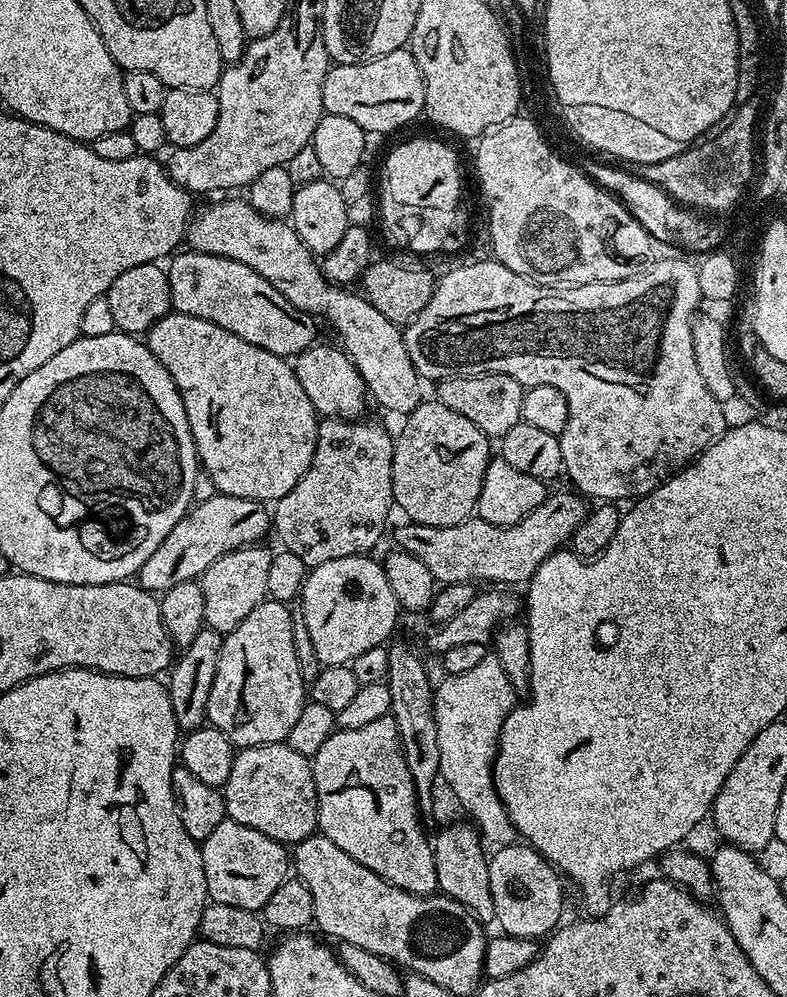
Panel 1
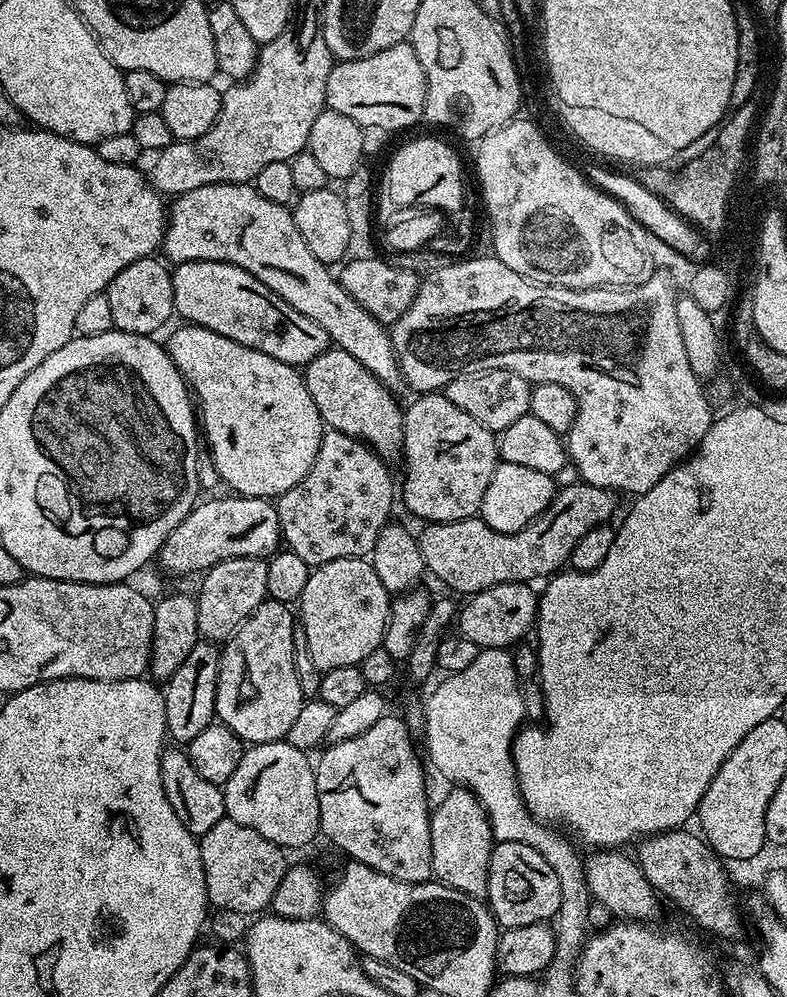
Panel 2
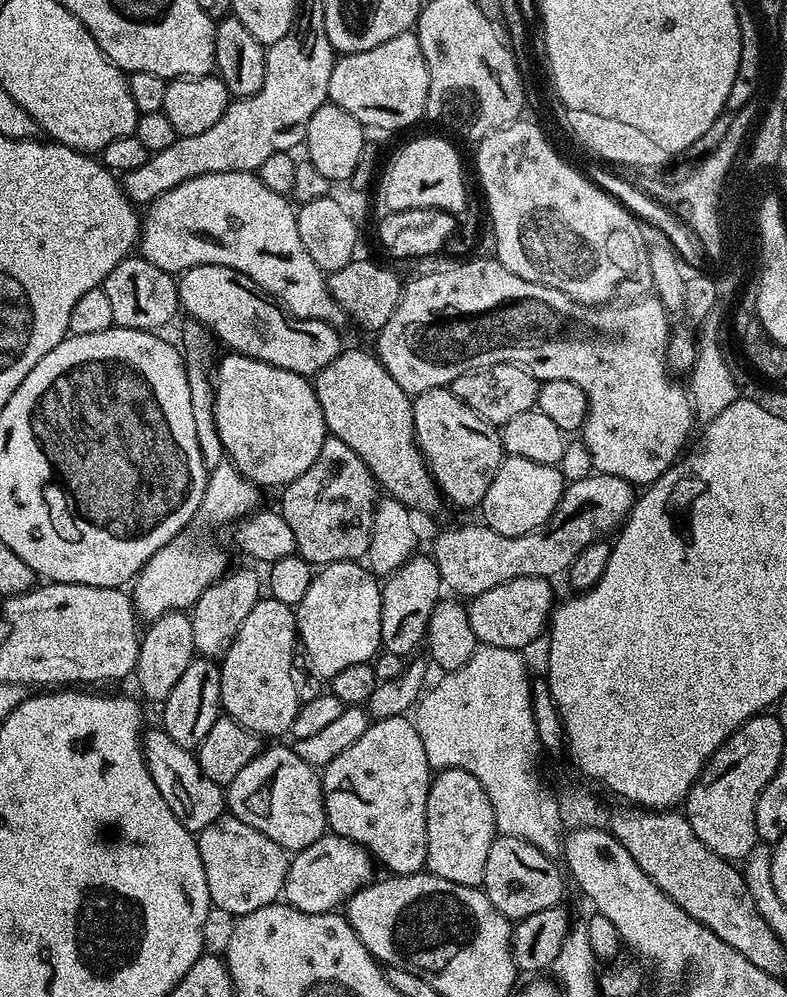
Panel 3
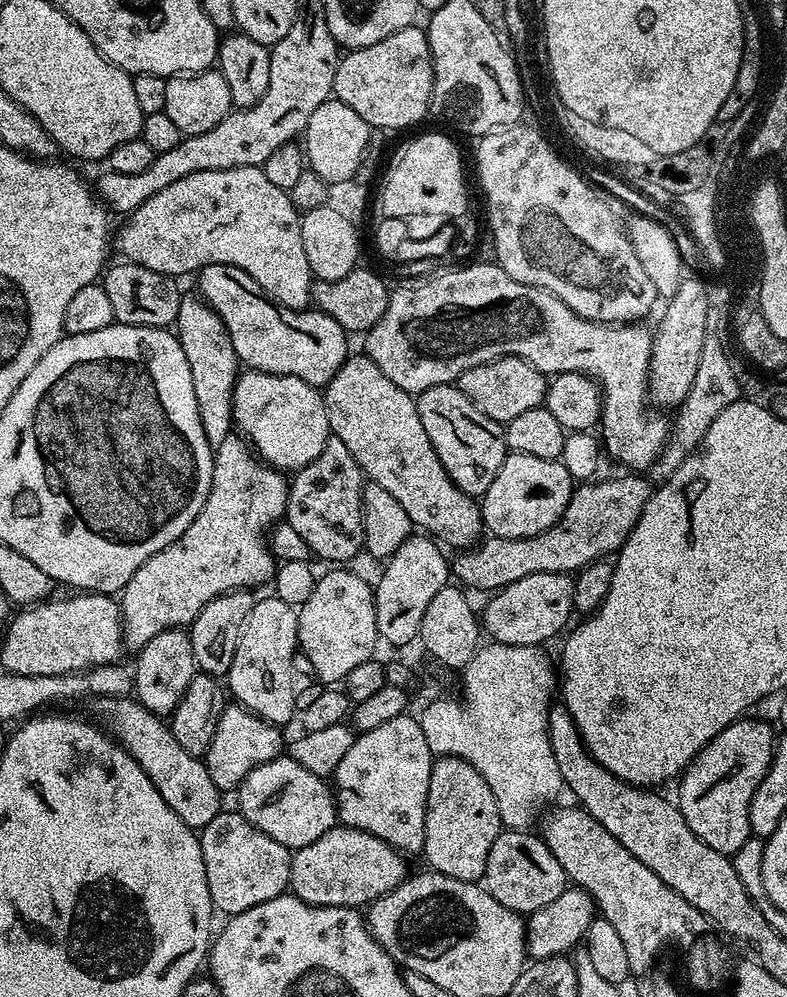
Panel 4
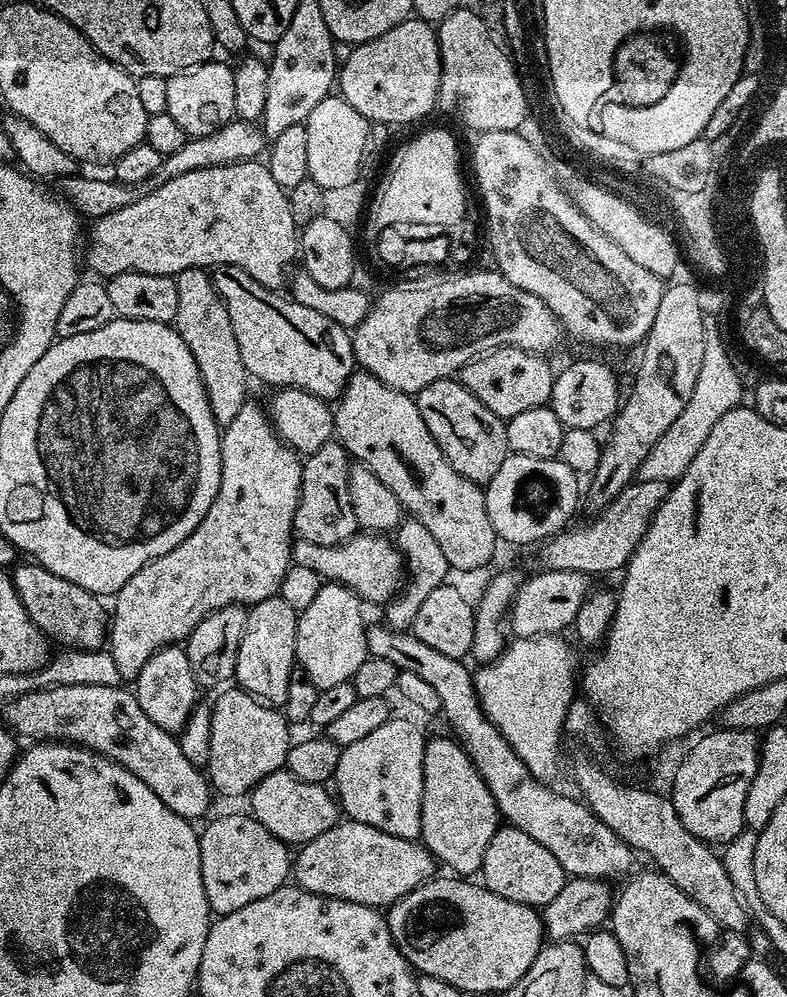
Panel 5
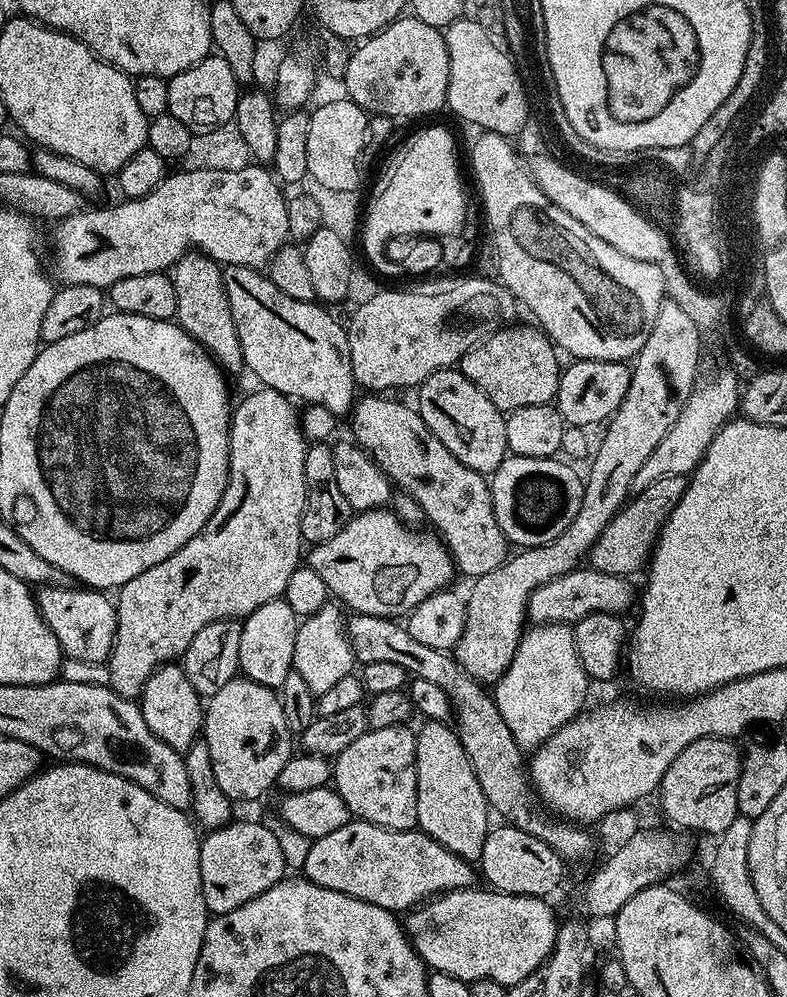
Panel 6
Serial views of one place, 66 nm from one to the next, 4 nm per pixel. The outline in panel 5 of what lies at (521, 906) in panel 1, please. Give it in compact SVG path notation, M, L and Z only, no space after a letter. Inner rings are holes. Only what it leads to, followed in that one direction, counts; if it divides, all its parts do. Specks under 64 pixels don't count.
M511 826L497 828L494 838L490 838L490 846L486 846L486 858L482 858L479 875L484 887L494 894L510 902L528 904L537 910L543 909L550 898L558 895L566 879L558 858L554 858L546 846L534 842L530 834L522 834L522 830Z

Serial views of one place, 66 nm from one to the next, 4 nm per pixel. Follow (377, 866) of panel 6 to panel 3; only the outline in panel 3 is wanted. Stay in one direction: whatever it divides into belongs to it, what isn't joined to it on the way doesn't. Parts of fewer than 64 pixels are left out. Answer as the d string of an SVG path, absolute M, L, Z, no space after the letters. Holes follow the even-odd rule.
M326 834L289 859L282 896L292 907L306 914L334 912L347 905L358 890L372 883L372 868L372 855L362 845L350 842L350 838Z

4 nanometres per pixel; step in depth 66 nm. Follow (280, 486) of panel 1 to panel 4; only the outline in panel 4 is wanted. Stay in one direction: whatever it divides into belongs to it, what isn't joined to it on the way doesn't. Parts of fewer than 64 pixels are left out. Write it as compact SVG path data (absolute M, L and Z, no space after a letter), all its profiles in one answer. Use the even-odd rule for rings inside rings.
M244 370L236 377L232 396L232 423L235 431L247 440L255 455L270 468L299 470L314 462L326 446L328 437L328 407L324 393L317 385L302 382L302 378Z

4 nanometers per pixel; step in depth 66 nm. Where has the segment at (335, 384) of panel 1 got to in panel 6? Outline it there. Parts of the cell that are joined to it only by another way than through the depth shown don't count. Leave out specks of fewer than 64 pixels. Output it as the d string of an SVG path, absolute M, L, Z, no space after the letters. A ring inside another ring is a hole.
M364 394L350 413L351 439L359 444L392 481L422 506L424 519L433 524L448 552L455 571L469 578L490 574L510 552L498 526L492 505L492 490L485 473L470 470L434 438L415 407L407 408L384 394Z

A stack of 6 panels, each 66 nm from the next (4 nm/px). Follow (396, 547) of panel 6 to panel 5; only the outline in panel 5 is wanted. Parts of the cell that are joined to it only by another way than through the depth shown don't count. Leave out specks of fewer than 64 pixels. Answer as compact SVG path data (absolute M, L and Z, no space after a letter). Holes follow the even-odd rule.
M357 534L351 536L345 544L318 546L314 542L293 539L292 564L310 566L325 581L333 584L345 584L356 593L361 601L369 605L387 605L395 597L406 580L406 568L395 543L384 534Z

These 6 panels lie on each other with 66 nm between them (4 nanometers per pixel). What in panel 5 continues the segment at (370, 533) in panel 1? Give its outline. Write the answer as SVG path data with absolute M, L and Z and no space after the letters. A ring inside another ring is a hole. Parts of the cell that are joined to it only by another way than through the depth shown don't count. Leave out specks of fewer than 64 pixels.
M327 440L318 450L307 453L303 461L302 486L298 498L298 510L292 519L295 535L318 546L345 544L351 536L357 535L358 525L354 518L354 506L350 506L348 469L350 457L339 440Z

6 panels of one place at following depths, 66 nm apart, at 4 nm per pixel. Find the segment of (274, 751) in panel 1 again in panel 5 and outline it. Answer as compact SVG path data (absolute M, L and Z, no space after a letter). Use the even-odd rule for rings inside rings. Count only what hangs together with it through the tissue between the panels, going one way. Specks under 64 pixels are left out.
M287 770L262 778L262 782L258 782L258 786L252 789L251 800L252 817L262 822L262 826L266 826L270 834L289 846L308 844L318 838L318 834L326 834L326 830L333 828L342 816L337 797L325 785L302 782Z

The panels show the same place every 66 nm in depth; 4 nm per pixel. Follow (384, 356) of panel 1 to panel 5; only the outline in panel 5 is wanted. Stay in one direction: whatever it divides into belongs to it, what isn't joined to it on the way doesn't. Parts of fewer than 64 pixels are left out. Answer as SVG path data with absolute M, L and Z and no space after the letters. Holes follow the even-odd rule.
M259 159L239 160L236 164L223 164L220 168L178 174L178 178L170 178L150 194L137 196L130 206L122 206L122 210L114 210L114 214L95 217L93 224L96 225L86 232L82 260L88 263L92 271L89 273L100 278L111 278L123 272L162 274L175 278L191 268L211 270L218 264L229 264L246 270L254 282L280 290L283 284L285 287L286 277L298 256L298 226L294 222L294 214L290 214L287 191L274 182L267 163Z

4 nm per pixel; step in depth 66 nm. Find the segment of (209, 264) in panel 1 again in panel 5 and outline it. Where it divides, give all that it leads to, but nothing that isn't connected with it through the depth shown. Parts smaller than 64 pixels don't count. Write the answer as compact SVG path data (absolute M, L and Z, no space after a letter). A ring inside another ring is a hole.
M218 264L210 272L213 286L229 310L239 353L249 377L280 388L301 388L318 398L335 401L352 377L356 355L349 329L330 322L279 291L254 282L246 270Z

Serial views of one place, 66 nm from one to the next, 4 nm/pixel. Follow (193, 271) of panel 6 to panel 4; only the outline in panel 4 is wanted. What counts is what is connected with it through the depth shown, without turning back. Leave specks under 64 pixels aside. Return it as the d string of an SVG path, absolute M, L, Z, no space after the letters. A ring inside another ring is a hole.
M185 293L181 297L174 331L190 365L203 430L206 432L207 441L216 449L231 435L234 426L232 396L236 377L240 373L240 363L233 342L230 341L229 331L226 330L225 323L218 317L217 312L195 293Z

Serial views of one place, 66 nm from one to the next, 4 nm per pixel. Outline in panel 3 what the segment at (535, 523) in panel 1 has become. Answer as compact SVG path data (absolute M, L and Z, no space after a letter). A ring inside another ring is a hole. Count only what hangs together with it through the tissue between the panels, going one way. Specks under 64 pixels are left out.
M591 474L576 480L565 487L562 498L554 510L554 514L540 528L527 532L521 536L507 536L498 534L498 530L488 527L483 522L477 524L464 524L461 528L448 528L436 536L432 544L430 555L433 562L438 566L441 585L448 588L449 593L460 598L471 598L490 590L494 586L502 586L502 582L510 582L514 578L530 578L542 576L556 578L556 575L567 573L568 567L590 546L590 542L611 537L627 520L632 512L632 506L636 503L637 489L630 482L613 476L601 476Z

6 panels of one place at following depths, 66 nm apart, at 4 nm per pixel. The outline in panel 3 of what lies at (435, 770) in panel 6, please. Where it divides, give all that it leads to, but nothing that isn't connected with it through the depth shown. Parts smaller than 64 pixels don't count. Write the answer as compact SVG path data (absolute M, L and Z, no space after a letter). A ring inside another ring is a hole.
M441 768L432 777L428 785L426 798L426 868L438 878L446 878L446 882L458 882L458 886L479 888L484 883L486 874L486 857L490 854L490 846L497 838L494 822L494 806L490 806L490 798L486 798L486 790L482 790L482 782L461 768Z

